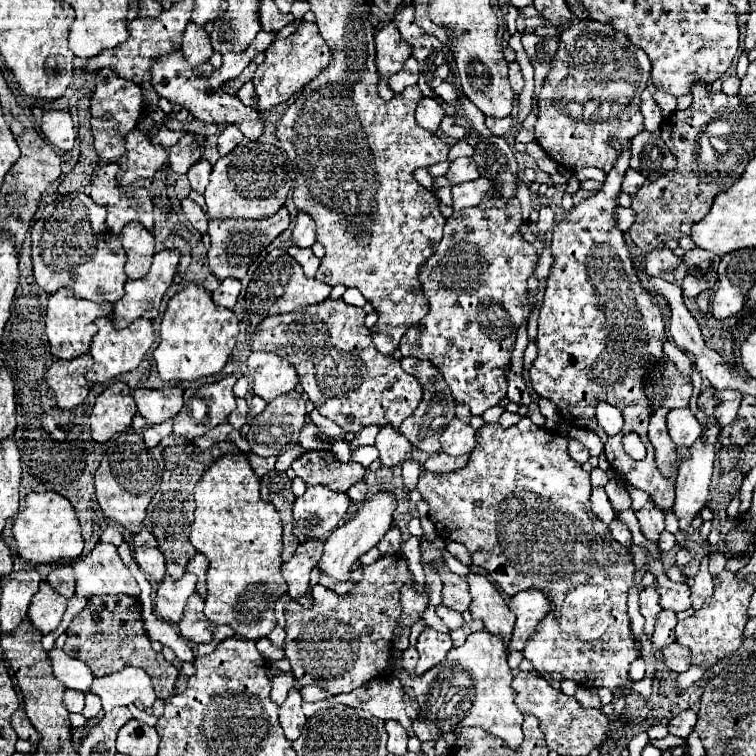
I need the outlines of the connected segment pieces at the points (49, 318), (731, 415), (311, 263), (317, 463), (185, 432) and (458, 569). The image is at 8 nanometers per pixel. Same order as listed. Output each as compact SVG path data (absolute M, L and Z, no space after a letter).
M67 288L51 294L47 304L47 316L45 316L45 332L49 338L51 354L63 360L71 360L79 354L85 354L89 350L91 338L95 336L95 326L89 324L99 316L111 316L111 310L113 310L111 302L95 304L91 300L77 300L75 296L71 296L71 290Z
M723 390L723 392L715 392L715 398L719 398L719 402L715 406L715 418L717 418L719 426L729 426L739 412L741 392Z
M291 246L287 252L301 264L301 268L303 268L303 272L305 272L307 276L315 276L315 272L317 272L317 268L319 268L319 258L311 252L311 248Z
M331 450L305 452L291 464L293 472L307 484L325 484L331 490L347 492L355 482L363 480L365 468L359 462L341 462Z
M227 376L219 382L205 384L201 388L187 388L185 404L175 416L173 434L193 440L209 432L211 428L227 422L227 416L235 410L235 382L237 378Z
M447 550L443 552L444 560L448 568L459 576L466 576L470 572L470 567L465 566L453 557Z

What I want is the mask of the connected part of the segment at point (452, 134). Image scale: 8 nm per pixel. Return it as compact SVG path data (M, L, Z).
M445 118L445 120L441 122L441 130L443 130L445 136L449 136L449 138L453 138L453 140L465 138L465 130L463 130L461 126L453 124L453 118Z

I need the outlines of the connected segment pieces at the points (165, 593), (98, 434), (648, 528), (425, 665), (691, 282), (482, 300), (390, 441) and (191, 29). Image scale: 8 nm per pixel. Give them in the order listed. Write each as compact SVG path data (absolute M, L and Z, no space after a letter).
M185 574L179 580L165 576L165 580L159 584L159 590L155 596L157 614L171 624L179 624L183 618L187 598L191 594L195 594L195 584L197 584L197 578L193 574Z
M113 382L95 400L91 412L91 438L95 442L107 442L113 434L129 428L135 414L137 406L129 386L125 382Z
M649 504L649 506L645 506L637 512L637 518L639 518L639 524L641 524L641 530L643 530L645 538L659 546L659 536L665 530L663 510L659 510L655 504Z
M425 626L425 630L419 634L419 640L417 640L419 662L417 662L415 674L421 676L423 672L433 668L435 664L443 662L445 654L451 650L451 646L453 646L453 642L451 642L449 634L443 634L431 626Z
M685 276L685 278L683 278L683 284L681 284L681 288L683 288L683 296L685 296L685 298L695 298L699 292L711 288L715 280L717 280L717 276L715 276L711 282L699 280L699 278L695 278L695 276Z
M511 198L505 208L465 208L453 212L447 218L443 240L435 254L419 266L419 282L425 298L429 300L427 316L413 324L401 338L403 356L415 356L419 360L431 360L441 368L457 404L467 404L471 414L483 414L487 408L497 406L507 394L507 382L503 368L511 360L519 324L531 314L531 298L527 290L527 278L537 264L535 248L519 234L521 206L517 198Z
M385 424L379 430L375 446L379 450L379 460L383 462L383 466L393 466L393 464L405 460L405 456L413 450L413 446L407 442L407 438L403 438L403 434L399 434L391 424Z
M189 22L187 30L185 30L185 36L183 36L181 52L183 52L183 56L187 58L187 62L193 68L197 64L207 62L211 58L211 54L213 54L213 48L211 48L211 42L209 42L209 34L201 26L195 26L193 22Z

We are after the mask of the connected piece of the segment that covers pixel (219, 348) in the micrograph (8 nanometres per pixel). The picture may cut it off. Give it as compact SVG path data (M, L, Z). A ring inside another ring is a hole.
M189 284L185 290L177 292L169 300L161 320L161 342L153 352L159 378L165 382L191 382L221 372L231 356L237 334L239 324L235 314L227 308L217 308L211 300L211 294L205 288Z

